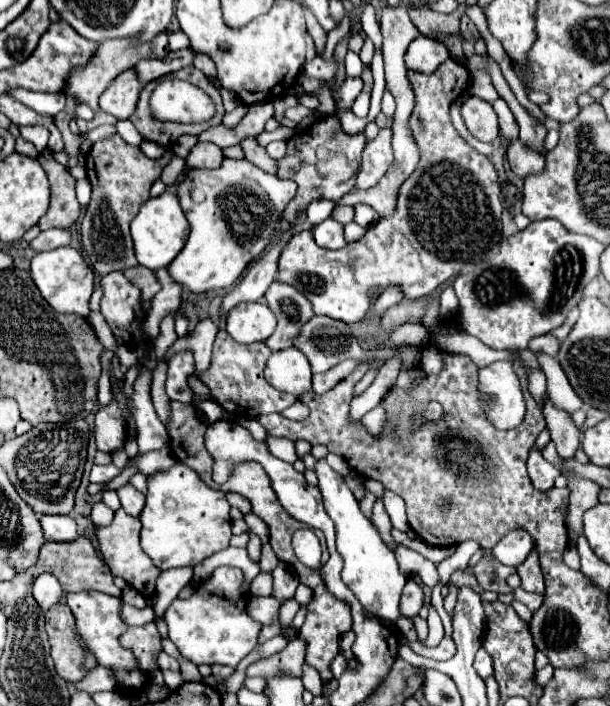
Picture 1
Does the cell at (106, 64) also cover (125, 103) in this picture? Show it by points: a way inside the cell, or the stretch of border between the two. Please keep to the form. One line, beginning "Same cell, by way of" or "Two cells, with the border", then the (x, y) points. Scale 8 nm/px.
Two cells, with the border (100, 108), (99, 98), (111, 85), (111, 82), (121, 72), (134, 68)

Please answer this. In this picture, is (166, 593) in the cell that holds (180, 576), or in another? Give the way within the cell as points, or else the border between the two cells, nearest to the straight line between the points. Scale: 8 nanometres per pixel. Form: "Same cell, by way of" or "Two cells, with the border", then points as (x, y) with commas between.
Same cell, by way of (174, 585)

